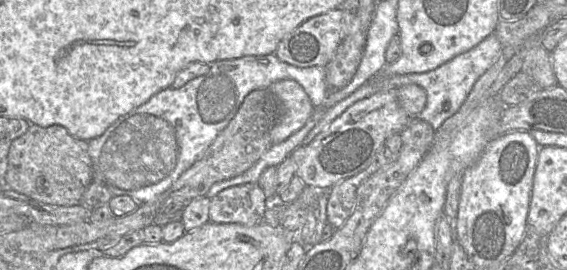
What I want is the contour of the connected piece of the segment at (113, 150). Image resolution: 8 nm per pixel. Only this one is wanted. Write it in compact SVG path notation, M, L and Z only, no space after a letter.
M276 54L244 56L213 62L207 74L198 76L180 88L166 88L153 95L146 103L119 117L99 137L88 141L92 164L92 181L105 185L112 196L126 195L137 205L152 202L166 192L212 144L229 124L245 97L252 91L268 88L273 82L290 79L299 83L315 108L324 107L329 87L325 67L297 67L281 61Z

